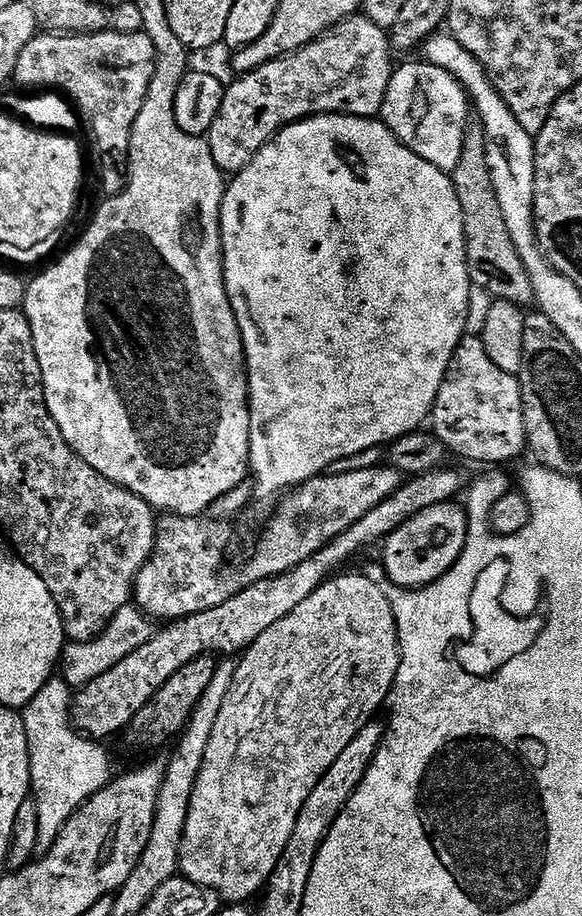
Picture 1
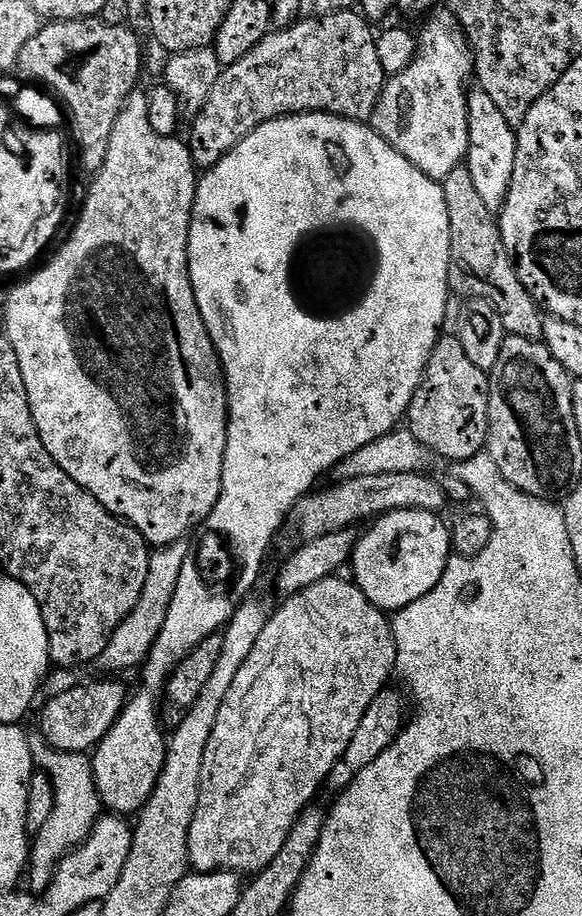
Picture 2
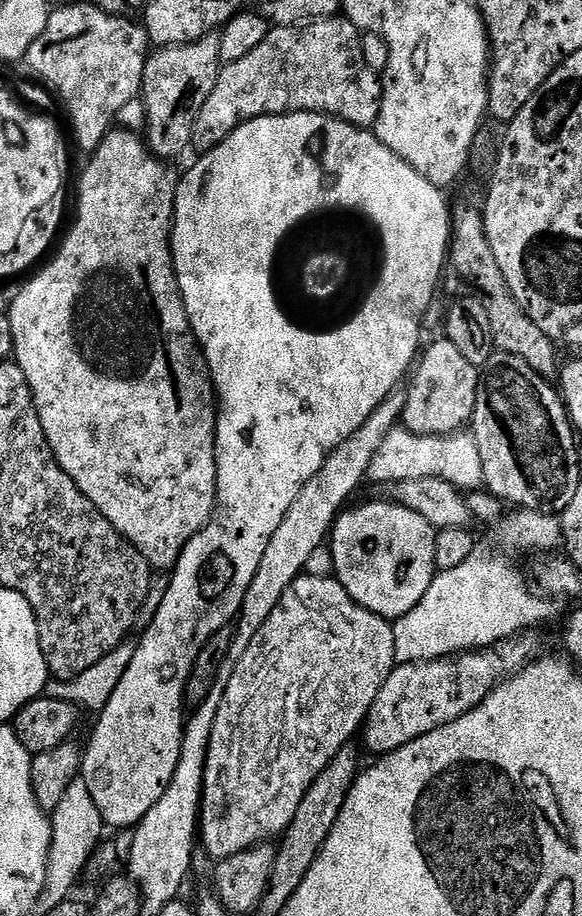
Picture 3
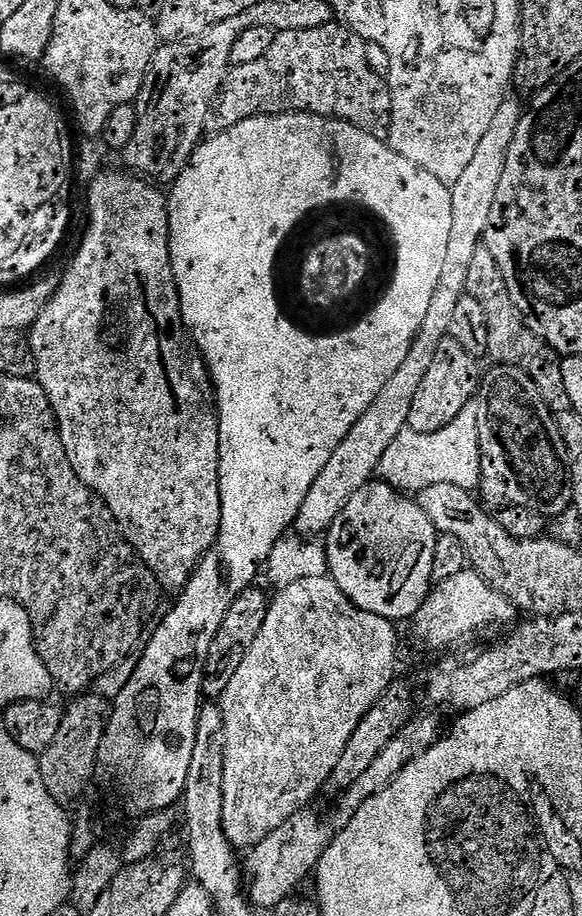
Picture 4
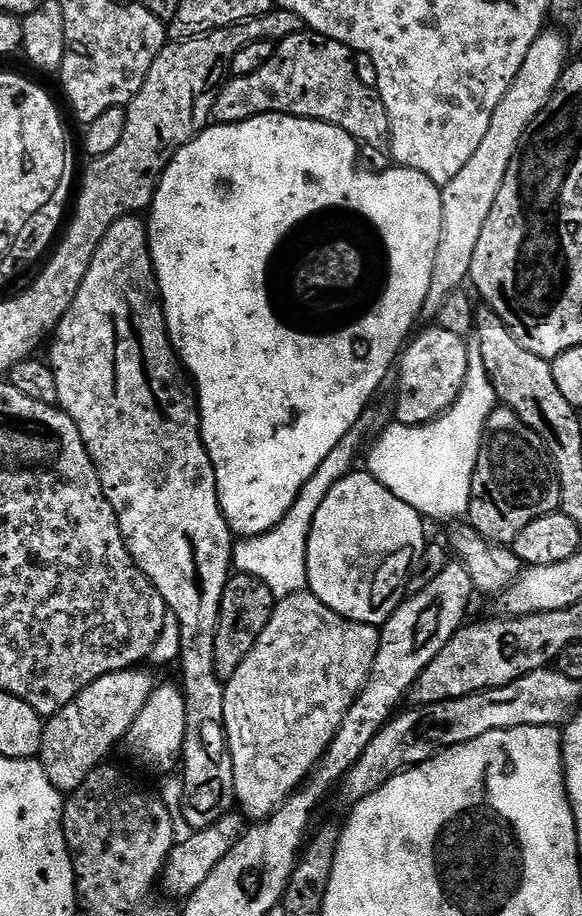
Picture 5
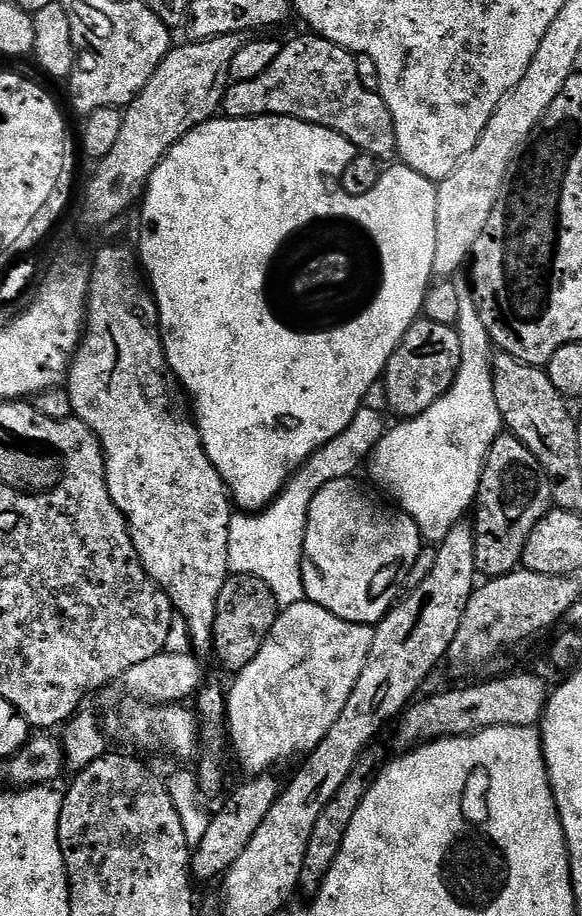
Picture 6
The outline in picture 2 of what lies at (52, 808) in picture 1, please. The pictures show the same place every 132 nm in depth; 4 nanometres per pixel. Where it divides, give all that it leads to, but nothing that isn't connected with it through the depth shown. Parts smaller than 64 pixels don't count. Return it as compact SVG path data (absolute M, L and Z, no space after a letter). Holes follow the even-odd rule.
M36 734L29 739L32 751L32 763L37 769L51 778L54 786L54 811L50 814L46 826L35 833L30 844L30 863L26 869L31 891L39 894L45 892L54 878L60 863L72 851L83 844L84 839L102 815L100 792L96 789L96 778L91 759L82 752L60 752L52 747L43 735Z

